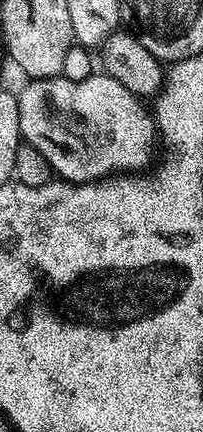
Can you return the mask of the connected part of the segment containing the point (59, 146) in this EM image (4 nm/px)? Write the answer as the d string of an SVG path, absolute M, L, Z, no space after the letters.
M94 72L92 75L90 75L89 78L87 78L85 80L79 80L78 82L76 82L75 80L65 79L62 76L58 76L55 78L38 78L36 80L29 80L29 81L26 81L24 84L26 86L23 87L22 90L19 90L19 93L17 94L17 103L19 104L19 128L21 129L21 137L22 137L22 139L24 139L24 141L26 143L28 143L28 145L33 146L37 151L40 152L40 154L43 156L43 160L47 160L47 164L51 164L53 173L54 173L54 175L56 175L56 177L58 179L61 179L61 180L64 180L67 182L71 182L74 184L93 184L93 183L96 183L98 180L105 180L105 179L108 179L110 176L120 175L122 173L122 172L120 172L120 170L139 170L139 171L135 171L135 172L141 172L141 169L143 169L144 166L147 165L148 162L152 160L153 145L156 144L157 138L158 138L158 142L159 142L159 129L157 126L156 117L154 117L154 115L151 113L150 107L148 110L147 107L141 106L140 100L137 99L140 97L138 97L138 95L136 93L134 93L134 91L129 90L123 84L119 84L119 80L115 80L114 78L112 78L112 76L110 76L109 73L101 72L101 74L100 74L100 72Z

